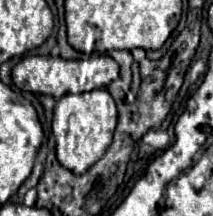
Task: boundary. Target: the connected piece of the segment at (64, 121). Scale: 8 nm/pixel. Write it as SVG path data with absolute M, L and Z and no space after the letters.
M94 89L80 95L64 95L54 107L52 133L56 139L56 155L62 167L84 173L92 167L112 143L112 135L118 123L118 111L108 89Z

